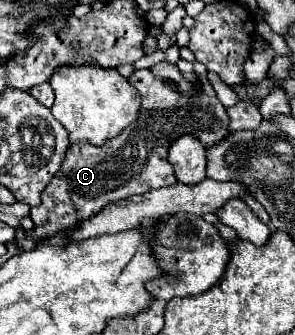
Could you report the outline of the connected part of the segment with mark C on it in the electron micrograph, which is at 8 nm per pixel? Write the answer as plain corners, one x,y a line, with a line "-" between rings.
150,69
134,71
128,81
138,89
142,97
140,119
128,127
128,131
122,131
116,139
104,143
104,147
92,147
88,143
70,145
60,171
42,193
42,203
30,209
34,229
26,233
28,239
40,241
48,235
56,235
84,219
90,219
108,203
176,183
176,179
168,175
166,153
168,145
178,135
194,133
206,147
228,135
226,109
218,101
210,83
204,85
202,95
188,97
164,85
164,79
152,75

